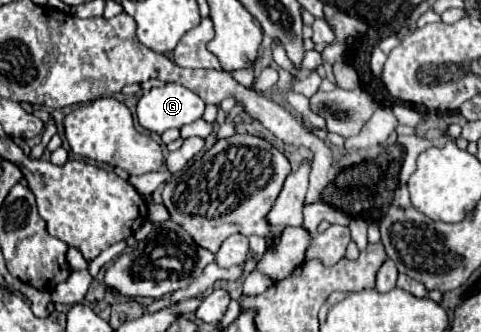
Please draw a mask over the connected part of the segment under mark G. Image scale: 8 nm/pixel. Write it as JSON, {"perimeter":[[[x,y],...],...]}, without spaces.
{"perimeter":[[[179,84],[151,88],[139,98],[137,120],[149,130],[163,134],[169,128],[183,128],[203,116],[205,102],[191,90]]]}

